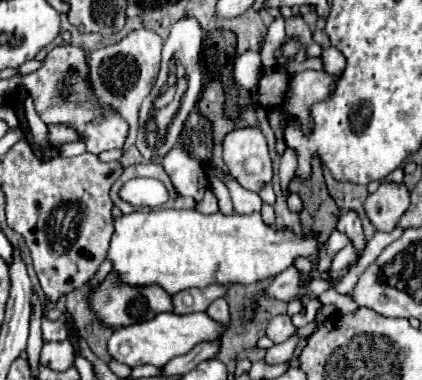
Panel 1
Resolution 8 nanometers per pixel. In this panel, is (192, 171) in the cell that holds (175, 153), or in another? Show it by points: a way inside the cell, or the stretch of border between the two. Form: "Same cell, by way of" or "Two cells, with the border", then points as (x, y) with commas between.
Same cell, by way of (185, 162)

